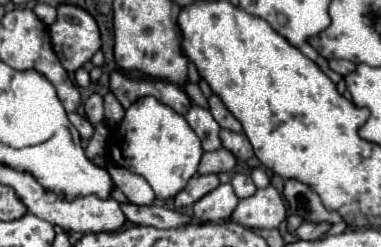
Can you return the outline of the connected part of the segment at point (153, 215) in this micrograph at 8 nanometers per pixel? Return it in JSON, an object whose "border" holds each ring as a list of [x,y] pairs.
{"border":[[[121,203],[121,211],[135,225],[153,225],[159,229],[171,229],[171,227],[191,223],[191,217],[181,215],[177,211],[171,211],[171,209],[165,209],[165,207],[157,207],[157,205]]]}

